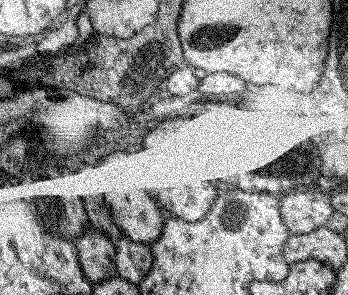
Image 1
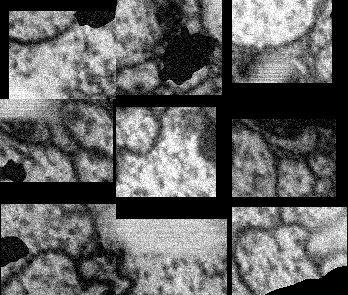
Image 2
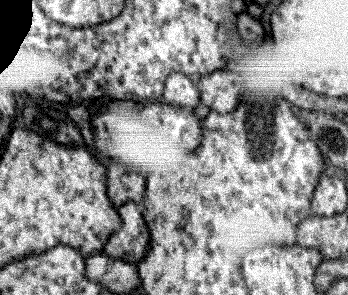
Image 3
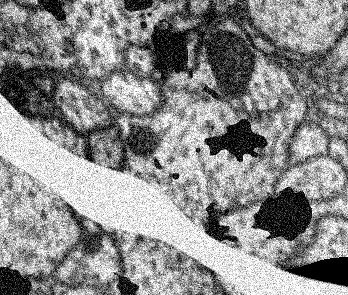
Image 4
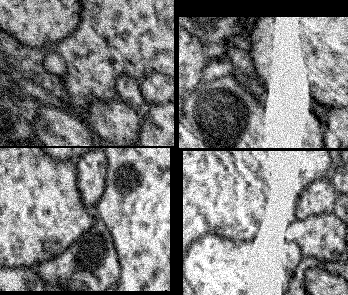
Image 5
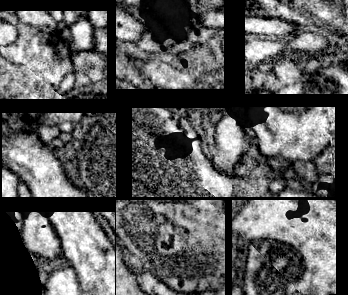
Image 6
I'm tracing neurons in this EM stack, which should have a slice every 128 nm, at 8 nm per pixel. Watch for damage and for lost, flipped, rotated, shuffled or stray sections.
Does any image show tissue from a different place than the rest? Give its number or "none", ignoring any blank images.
6

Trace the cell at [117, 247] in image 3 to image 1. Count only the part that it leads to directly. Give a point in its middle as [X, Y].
[136, 262]

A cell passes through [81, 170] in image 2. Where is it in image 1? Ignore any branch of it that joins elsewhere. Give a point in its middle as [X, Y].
[97, 258]

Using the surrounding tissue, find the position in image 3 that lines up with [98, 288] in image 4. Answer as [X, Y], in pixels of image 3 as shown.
[130, 272]

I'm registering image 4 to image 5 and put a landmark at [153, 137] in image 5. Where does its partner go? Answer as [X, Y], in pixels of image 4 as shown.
[164, 95]

